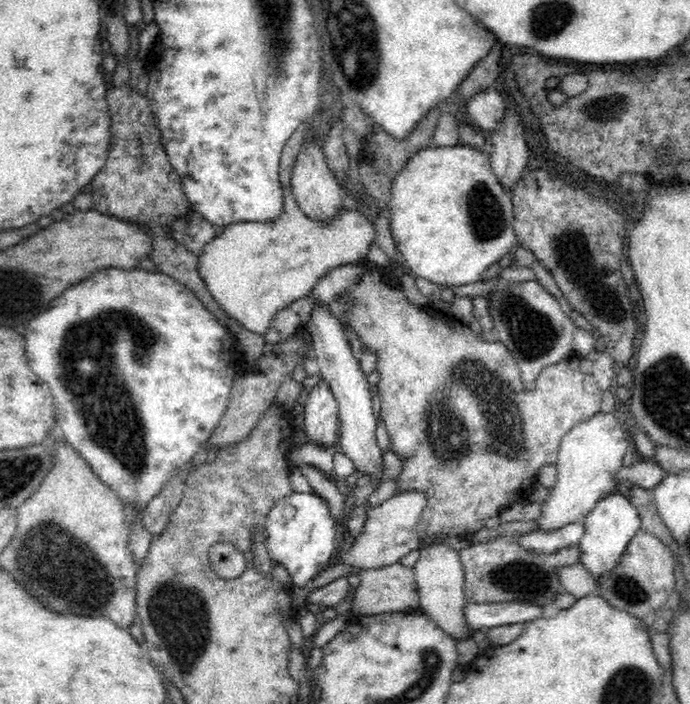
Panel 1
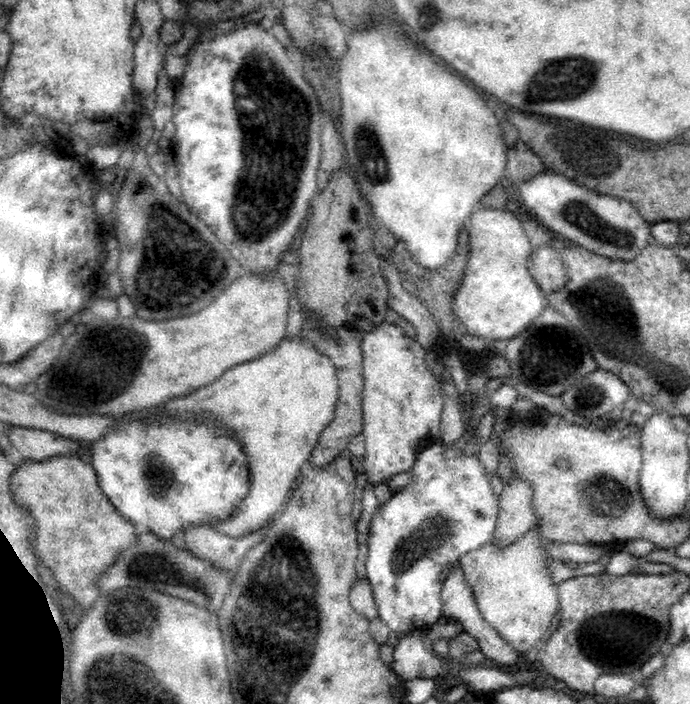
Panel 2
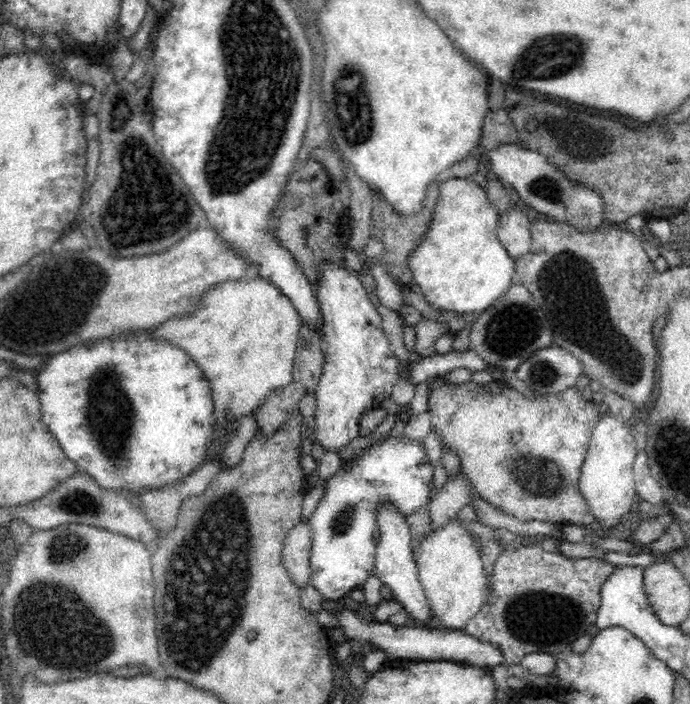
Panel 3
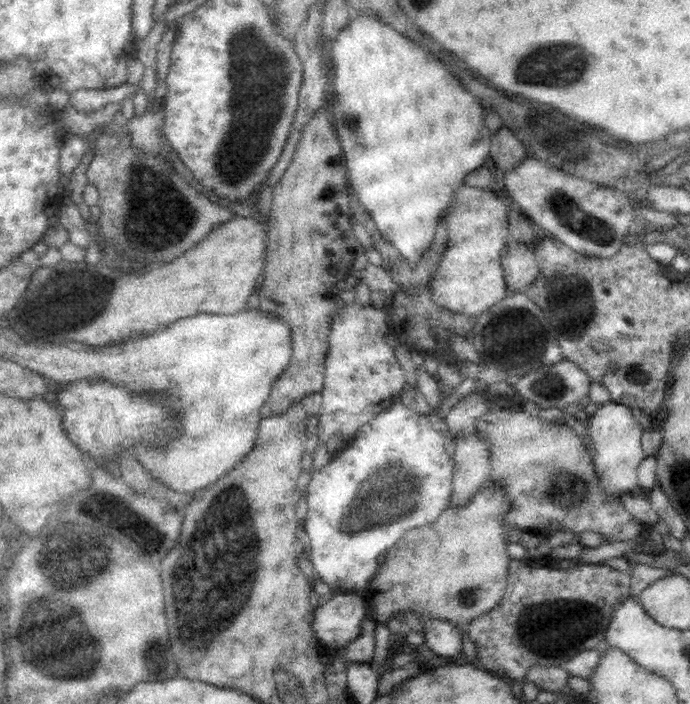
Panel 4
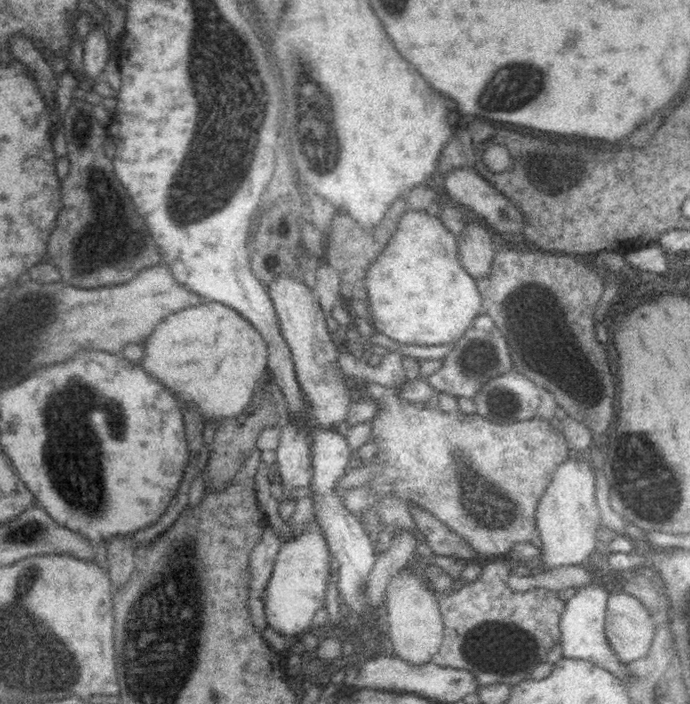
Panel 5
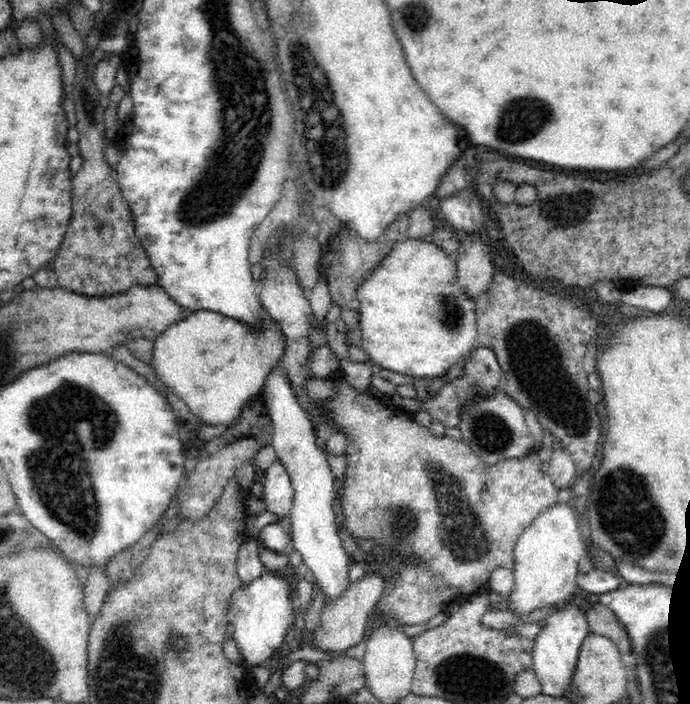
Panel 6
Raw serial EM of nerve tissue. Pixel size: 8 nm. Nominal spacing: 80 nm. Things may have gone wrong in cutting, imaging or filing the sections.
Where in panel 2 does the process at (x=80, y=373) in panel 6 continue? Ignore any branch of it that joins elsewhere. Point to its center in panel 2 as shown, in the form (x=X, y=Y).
(x=166, y=476)

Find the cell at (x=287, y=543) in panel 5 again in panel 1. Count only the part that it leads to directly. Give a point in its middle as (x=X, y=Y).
(x=301, y=531)

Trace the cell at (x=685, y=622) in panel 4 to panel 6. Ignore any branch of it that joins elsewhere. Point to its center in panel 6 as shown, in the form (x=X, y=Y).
(x=599, y=681)

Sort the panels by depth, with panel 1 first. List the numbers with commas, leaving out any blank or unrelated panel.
1, 6, 5, 3, 2, 4

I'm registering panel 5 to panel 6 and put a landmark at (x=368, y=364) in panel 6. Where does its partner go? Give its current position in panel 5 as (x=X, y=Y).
(x=373, y=336)

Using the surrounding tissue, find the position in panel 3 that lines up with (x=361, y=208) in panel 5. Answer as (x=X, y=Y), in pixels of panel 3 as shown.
(x=397, y=173)

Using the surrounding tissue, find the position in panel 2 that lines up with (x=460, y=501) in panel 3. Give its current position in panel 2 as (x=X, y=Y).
(x=515, y=526)

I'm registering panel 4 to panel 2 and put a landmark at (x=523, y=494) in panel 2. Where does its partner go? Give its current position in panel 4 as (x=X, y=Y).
(x=471, y=470)

